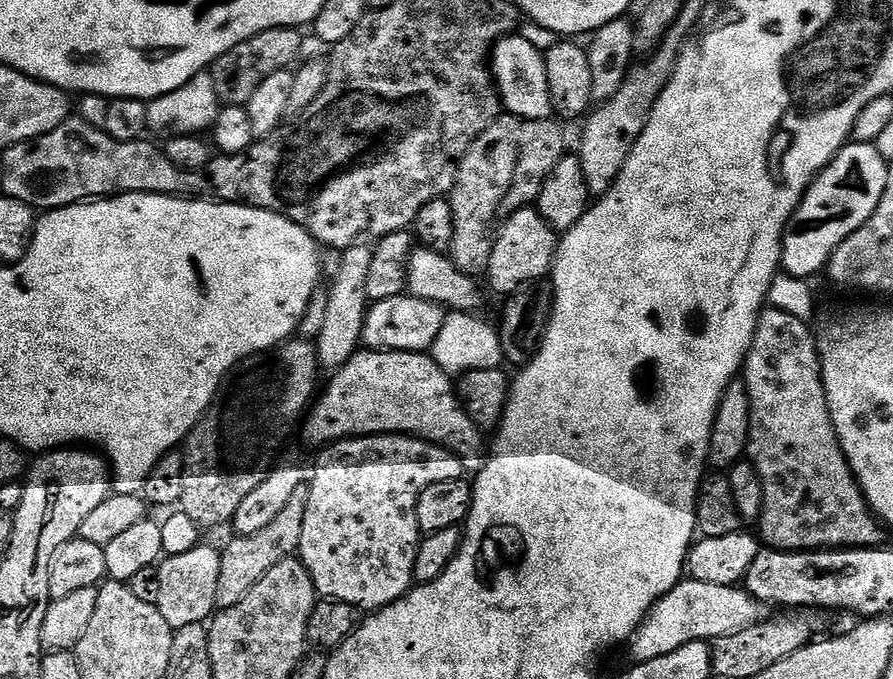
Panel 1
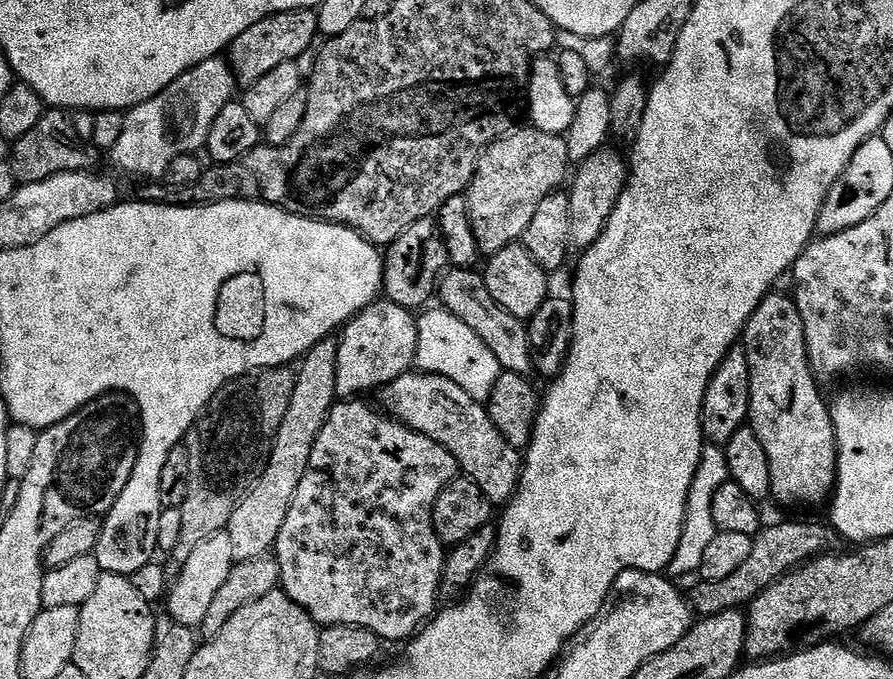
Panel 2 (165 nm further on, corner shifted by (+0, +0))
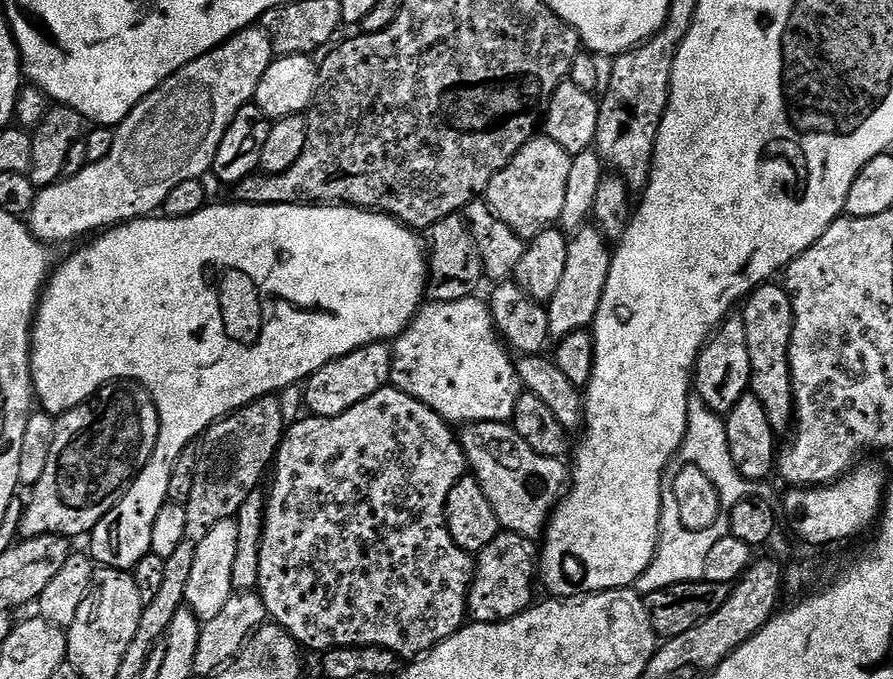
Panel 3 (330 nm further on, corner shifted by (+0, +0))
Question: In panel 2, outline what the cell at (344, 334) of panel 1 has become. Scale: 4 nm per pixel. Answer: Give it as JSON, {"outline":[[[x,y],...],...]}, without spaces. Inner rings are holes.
{"outline":[[[329,338],[318,342],[299,361],[295,369],[294,395],[290,398],[290,406],[286,409],[286,418],[282,418],[282,426],[278,426],[278,434],[272,439],[270,458],[256,479],[256,483],[242,498],[240,505],[234,510],[226,529],[230,538],[230,547],[234,549],[234,561],[241,564],[259,556],[269,555],[275,549],[278,530],[282,530],[282,522],[286,522],[286,514],[290,510],[290,502],[294,502],[294,493],[302,482],[302,474],[306,474],[306,466],[310,462],[310,450],[314,450],[314,442],[318,442],[318,434],[322,434],[322,426],[326,426],[326,418],[330,414],[332,405],[337,403],[336,363],[338,362],[338,343]]]}

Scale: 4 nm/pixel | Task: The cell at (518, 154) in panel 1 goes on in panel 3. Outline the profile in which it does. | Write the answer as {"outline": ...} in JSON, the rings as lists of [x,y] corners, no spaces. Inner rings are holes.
{"outline":[[[537,134],[514,154],[514,158],[490,182],[486,193],[488,205],[494,210],[510,230],[514,230],[525,242],[533,240],[543,228],[551,228],[559,221],[562,214],[562,206],[566,203],[566,182],[570,179],[570,166],[573,153],[567,152],[558,142],[551,140],[547,134]]]}

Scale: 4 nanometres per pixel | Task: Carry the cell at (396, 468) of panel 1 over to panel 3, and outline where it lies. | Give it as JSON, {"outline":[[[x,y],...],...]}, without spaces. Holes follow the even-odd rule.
{"outline":[[[391,386],[370,394],[370,398],[358,402],[358,406],[350,406],[346,414],[338,414],[334,418],[308,414],[295,424],[287,425],[284,440],[276,451],[274,467],[270,472],[272,489],[266,492],[264,533],[258,554],[258,591],[269,617],[286,629],[301,649],[313,648],[317,654],[335,648],[382,646],[386,650],[394,650],[401,658],[416,658],[450,638],[466,623],[468,591],[474,571],[473,557],[460,549],[454,538],[450,538],[444,517],[446,498],[450,490],[454,490],[454,482],[461,480],[464,475],[464,451],[460,449],[453,425],[430,410],[430,406],[418,402],[418,398],[410,398],[410,394]]]}

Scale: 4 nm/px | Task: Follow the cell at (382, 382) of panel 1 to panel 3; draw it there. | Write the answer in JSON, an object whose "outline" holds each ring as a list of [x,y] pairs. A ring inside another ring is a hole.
{"outline":[[[478,422],[466,424],[459,429],[458,439],[460,449],[464,451],[464,458],[471,475],[475,476],[478,486],[482,486],[482,494],[490,498],[490,506],[494,506],[494,514],[498,514],[501,529],[514,534],[522,534],[529,538],[536,538],[548,526],[548,518],[553,508],[560,503],[570,484],[570,472],[564,460],[546,458],[542,454],[534,454],[526,442],[512,429],[508,422]]]}

